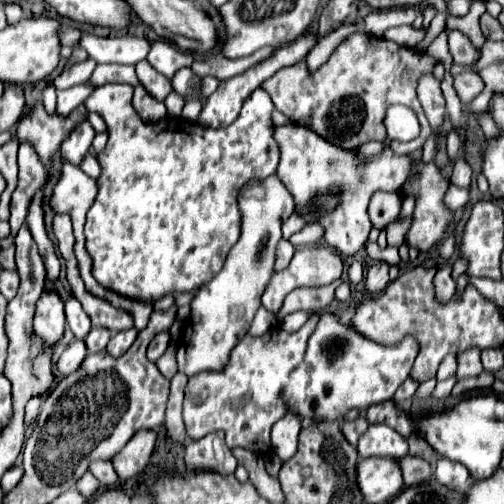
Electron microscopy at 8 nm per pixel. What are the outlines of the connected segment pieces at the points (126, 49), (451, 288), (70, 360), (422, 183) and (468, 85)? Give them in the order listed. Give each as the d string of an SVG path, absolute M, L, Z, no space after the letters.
M83 34L81 48L87 50L87 54L99 62L99 64L137 64L145 60L145 54L151 48L151 42L147 38L139 38L135 34L121 34L121 36L93 36Z
M443 266L437 270L435 278L433 278L433 286L435 286L435 300L445 304L451 300L451 296L455 294L455 282L451 278L451 266Z
M75 340L75 342L69 344L69 348L61 354L61 358L59 358L59 362L57 362L59 372L61 372L63 376L75 372L75 370L81 366L81 362L85 360L85 356L87 356L87 346L85 346L85 342L83 342L83 340Z
M419 168L419 172L421 172L421 180L403 186L403 196L413 194L417 198L415 212L413 212L413 224L411 224L411 230L406 233L405 239L409 247L429 250L441 240L445 226L451 222L451 212L447 212L447 208L443 206L443 194L447 192L449 182L441 178L437 168Z
M463 72L453 78L453 88L455 88L459 100L465 104L465 102L473 100L483 90L483 80L477 80L477 74Z

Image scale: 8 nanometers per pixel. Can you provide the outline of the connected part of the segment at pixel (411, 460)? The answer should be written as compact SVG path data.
M405 456L401 460L403 464L403 480L405 486L413 486L413 484L421 484L421 482L429 482L433 476L433 468L427 460L417 458L417 456Z

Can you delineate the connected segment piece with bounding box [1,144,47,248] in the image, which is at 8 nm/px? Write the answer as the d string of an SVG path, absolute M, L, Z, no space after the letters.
M21 144L19 146L19 184L11 198L11 218L9 218L13 234L7 240L1 240L1 248L7 248L13 244L13 236L25 222L31 196L45 182L45 178L47 178L45 168L39 164L39 158L35 156L33 148L29 144Z

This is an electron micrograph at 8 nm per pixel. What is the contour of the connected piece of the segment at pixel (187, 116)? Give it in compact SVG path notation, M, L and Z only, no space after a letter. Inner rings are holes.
M187 100L183 110L181 110L181 118L187 122L195 122L199 112L201 112L201 102L199 100Z

